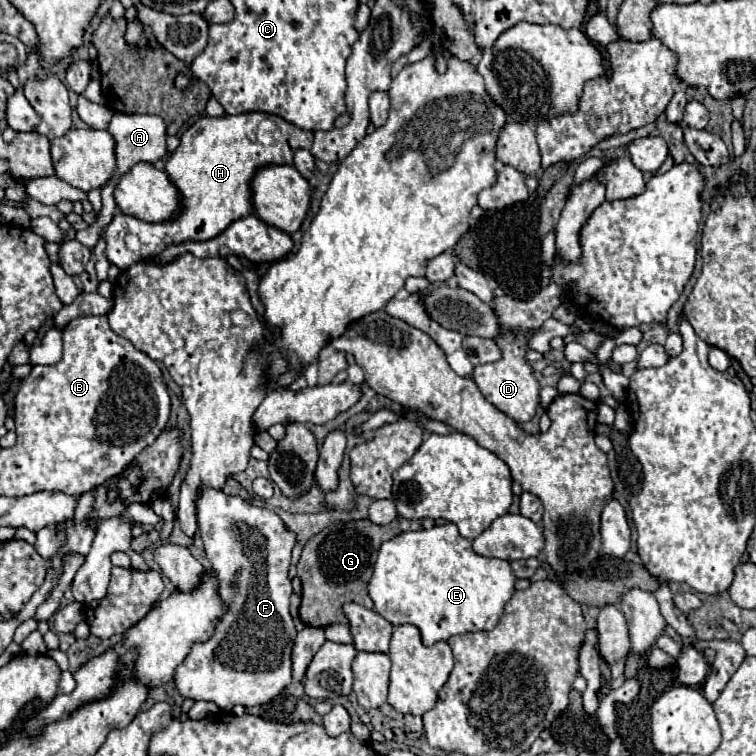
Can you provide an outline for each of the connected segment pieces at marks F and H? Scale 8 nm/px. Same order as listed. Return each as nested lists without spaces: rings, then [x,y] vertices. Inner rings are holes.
[[[199,488],[197,492],[197,522],[199,522],[199,536],[203,538],[203,546],[205,546],[205,552],[207,552],[207,558],[211,560],[211,566],[213,570],[217,572],[217,578],[219,578],[219,584],[221,584],[221,598],[229,604],[229,610],[225,616],[221,616],[221,620],[217,622],[217,628],[213,632],[213,636],[207,640],[207,642],[199,642],[191,648],[189,656],[177,666],[177,672],[175,672],[175,684],[179,688],[179,692],[185,696],[185,698],[191,698],[191,700],[211,700],[215,702],[221,710],[231,710],[235,704],[241,704],[245,708],[251,708],[251,706],[257,706],[257,704],[267,704],[271,702],[285,686],[291,684],[291,650],[293,650],[293,642],[295,642],[295,636],[297,636],[297,630],[295,630],[295,624],[293,624],[293,618],[289,614],[289,596],[291,596],[291,582],[287,578],[287,570],[289,570],[289,562],[291,562],[291,550],[295,546],[295,534],[291,530],[287,530],[287,526],[281,522],[281,518],[267,510],[267,508],[261,508],[261,506],[253,506],[249,504],[247,500],[243,500],[241,496],[227,496],[223,494],[221,490],[215,490],[215,488]]]
[[[247,112],[247,114],[223,114],[223,116],[201,116],[197,118],[181,136],[181,144],[177,146],[177,150],[169,156],[167,160],[167,174],[169,178],[175,182],[177,190],[181,192],[181,212],[175,216],[175,220],[171,222],[163,222],[163,224],[147,224],[143,220],[137,220],[133,216],[127,214],[115,214],[111,224],[105,230],[105,240],[107,240],[107,250],[105,256],[109,258],[111,264],[119,266],[121,270],[133,266],[135,262],[153,258],[155,254],[159,254],[161,250],[165,250],[169,244],[179,244],[179,242],[187,242],[187,240],[211,240],[217,234],[221,234],[233,220],[239,220],[243,216],[249,216],[253,212],[253,202],[251,202],[251,182],[257,174],[259,168],[265,166],[283,166],[283,164],[291,164],[293,156],[299,148],[311,148],[313,144],[313,132],[309,130],[301,130],[295,124],[275,116],[275,114],[267,114],[267,112]],[[125,234],[135,234],[141,240],[141,248],[137,252],[127,250],[125,246]]]

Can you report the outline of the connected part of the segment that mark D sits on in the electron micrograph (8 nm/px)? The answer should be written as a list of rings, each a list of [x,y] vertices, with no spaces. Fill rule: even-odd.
[[[551,282],[531,300],[515,300],[511,296],[497,296],[493,302],[493,310],[501,320],[501,334],[495,338],[495,342],[499,342],[503,358],[493,364],[477,366],[473,372],[473,380],[479,386],[481,394],[493,406],[497,410],[501,410],[503,414],[507,414],[509,418],[513,418],[515,422],[529,422],[535,416],[537,404],[539,404],[539,392],[541,392],[541,386],[535,380],[533,372],[525,360],[525,352],[527,352],[525,334],[529,328],[539,328],[547,318],[551,318],[555,306],[559,306],[563,302],[563,296],[565,294],[559,288],[559,284]]]

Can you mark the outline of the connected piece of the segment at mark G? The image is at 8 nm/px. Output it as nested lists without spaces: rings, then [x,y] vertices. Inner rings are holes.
[[[397,516],[387,526],[373,524],[371,520],[357,520],[357,522],[337,522],[317,536],[313,536],[299,558],[297,564],[297,576],[303,584],[303,596],[299,606],[299,616],[303,624],[307,626],[319,626],[325,628],[329,624],[345,624],[347,616],[341,612],[347,602],[361,604],[369,610],[373,610],[373,600],[367,594],[367,584],[373,574],[373,566],[377,560],[377,552],[383,542],[391,540],[393,536],[409,530],[411,522],[403,516]],[[341,598],[341,604],[339,604]]]

